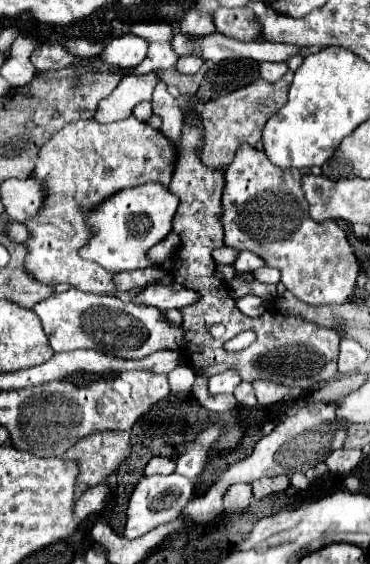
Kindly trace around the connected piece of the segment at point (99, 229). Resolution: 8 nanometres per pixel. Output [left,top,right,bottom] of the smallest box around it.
[79,183,179,273]

